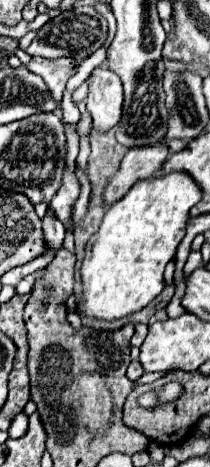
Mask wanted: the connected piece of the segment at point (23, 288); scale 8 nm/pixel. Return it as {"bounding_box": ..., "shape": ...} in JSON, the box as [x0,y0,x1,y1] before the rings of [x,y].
{"bounding_box":[16,270,44,294],"shape":[[[40,270],[40,272],[36,272],[36,274],[30,274],[30,276],[26,276],[18,286],[16,286],[16,294],[30,294],[30,290],[32,290],[32,286],[34,286],[34,280],[36,278],[40,278],[44,272]]]}

